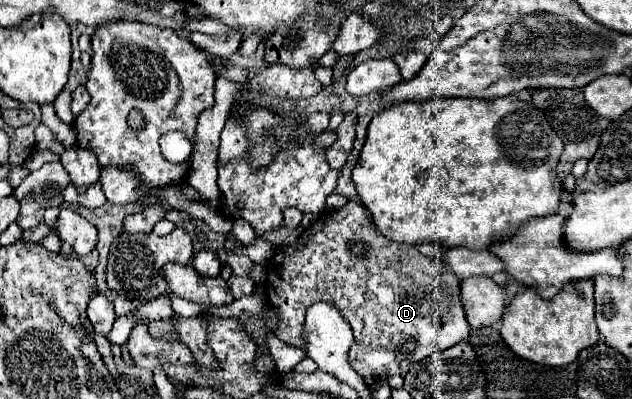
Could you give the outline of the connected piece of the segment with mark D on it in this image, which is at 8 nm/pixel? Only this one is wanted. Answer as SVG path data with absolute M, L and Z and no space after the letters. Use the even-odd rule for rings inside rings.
M346 202L346 206L342 206L338 210L324 210L322 216L308 230L304 230L304 234L294 244L280 246L276 250L276 254L272 256L272 260L268 264L268 292L266 292L266 296L268 296L268 300L272 304L276 304L278 314L280 314L278 338L288 342L290 346L296 346L296 348L302 348L302 338L300 336L302 336L302 326L304 326L304 316L306 316L308 306L312 306L314 302L330 302L332 306L336 306L342 312L342 316L348 320L352 330L354 330L354 342L352 342L352 346L348 350L348 362L366 382L372 382L376 376L394 376L394 374L404 376L414 362L420 362L426 356L438 354L438 352L442 352L442 350L446 350L446 348L450 348L450 346L454 346L454 344L458 344L458 342L462 342L462 340L466 340L470 336L466 314L464 314L464 308L462 308L462 302L460 302L460 282L456 280L456 276L452 276L452 272L446 272L444 266L436 264L434 260L422 256L416 246L412 246L412 244L398 244L398 242L392 242L392 240L384 238L376 230L376 226L374 226L374 222L370 218L370 212L362 204L356 204L356 202ZM352 240L360 240L360 242L364 242L368 246L368 254L364 258L356 258L356 256L350 254L348 242L352 242Z

